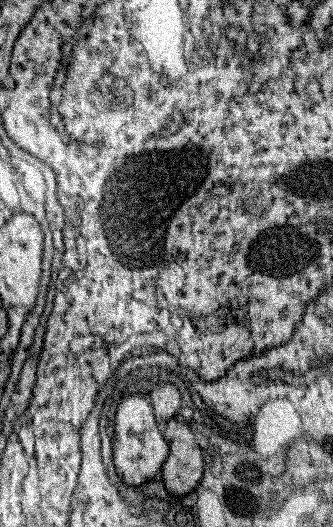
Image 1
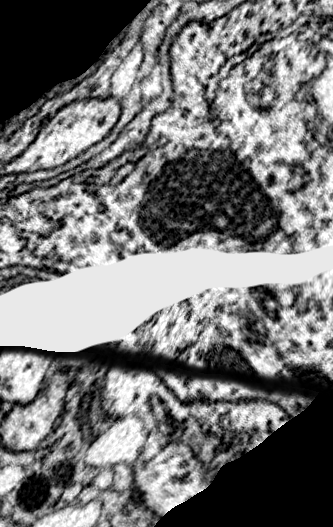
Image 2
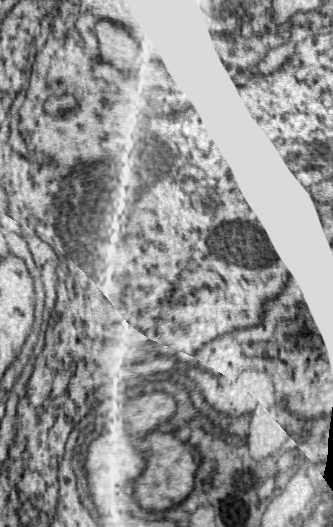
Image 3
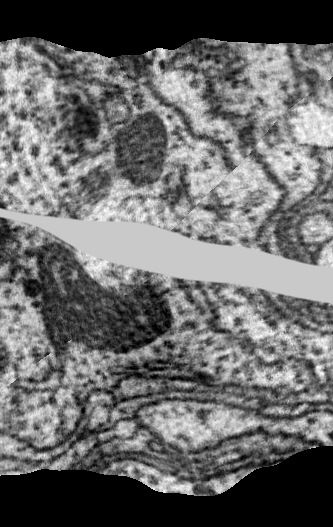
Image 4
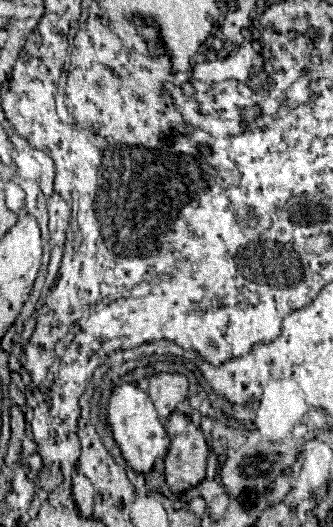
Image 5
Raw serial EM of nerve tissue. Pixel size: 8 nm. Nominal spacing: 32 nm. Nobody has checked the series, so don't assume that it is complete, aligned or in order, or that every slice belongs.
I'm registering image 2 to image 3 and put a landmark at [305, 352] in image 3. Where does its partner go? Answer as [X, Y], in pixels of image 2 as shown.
[193, 454]

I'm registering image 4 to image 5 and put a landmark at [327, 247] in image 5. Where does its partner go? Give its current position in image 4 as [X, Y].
[121, 101]

